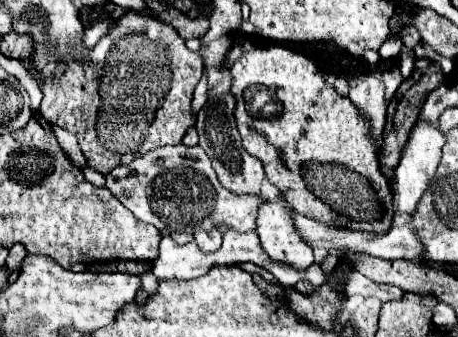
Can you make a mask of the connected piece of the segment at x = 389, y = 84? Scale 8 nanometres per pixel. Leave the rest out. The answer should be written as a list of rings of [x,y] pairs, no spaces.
[[[398,67],[388,69],[388,71],[384,73],[384,77],[382,77],[382,83],[384,83],[384,89],[386,89],[386,101],[390,101],[390,97],[394,97],[398,85],[402,83],[402,77],[400,77]]]

